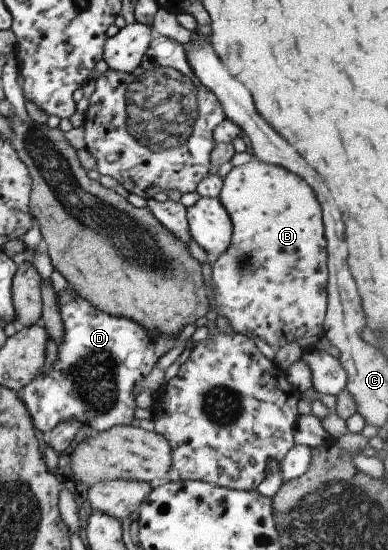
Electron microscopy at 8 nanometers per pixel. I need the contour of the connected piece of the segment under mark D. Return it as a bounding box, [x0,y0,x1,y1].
[16,289,177,433]

